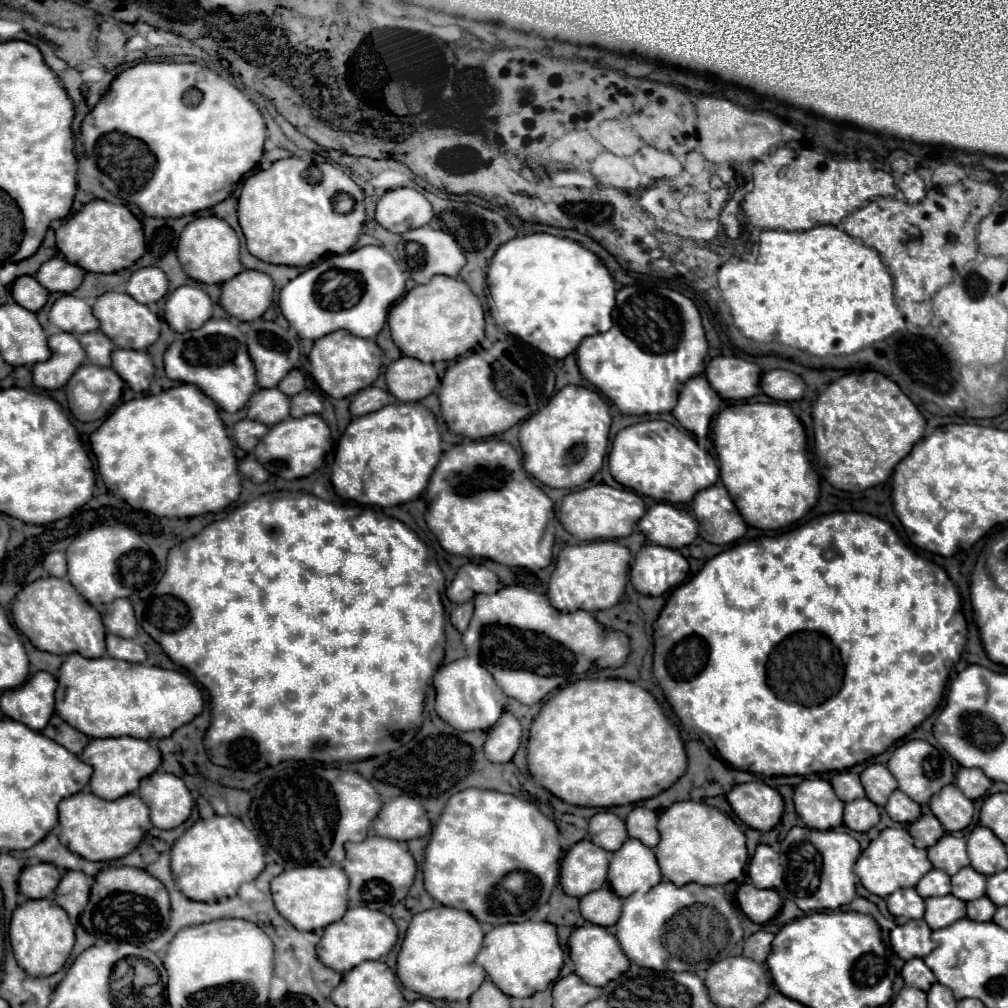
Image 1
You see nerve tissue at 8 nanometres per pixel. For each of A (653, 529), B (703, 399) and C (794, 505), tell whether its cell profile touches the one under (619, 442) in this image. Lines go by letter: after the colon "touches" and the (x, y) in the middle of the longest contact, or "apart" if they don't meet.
A: touches (666, 501)
B: touches (692, 433)
C: touches (715, 456)

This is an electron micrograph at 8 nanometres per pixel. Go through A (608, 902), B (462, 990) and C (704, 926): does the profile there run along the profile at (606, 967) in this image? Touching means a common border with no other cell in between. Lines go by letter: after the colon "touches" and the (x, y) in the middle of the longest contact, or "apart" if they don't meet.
A: touches (597, 924)
B: apart
C: touches (620, 947)

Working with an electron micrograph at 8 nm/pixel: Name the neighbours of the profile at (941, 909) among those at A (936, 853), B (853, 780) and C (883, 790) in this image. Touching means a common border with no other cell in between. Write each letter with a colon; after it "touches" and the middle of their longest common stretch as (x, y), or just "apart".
A: apart
B: apart
C: apart

